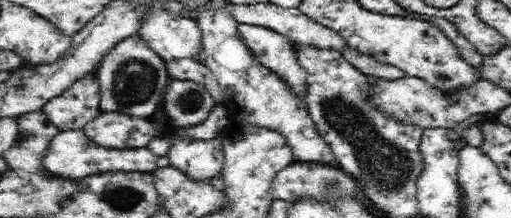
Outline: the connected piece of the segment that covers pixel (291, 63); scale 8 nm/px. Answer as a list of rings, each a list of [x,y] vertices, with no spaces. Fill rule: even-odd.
[[[240,24],[240,35],[256,60],[275,72],[296,100],[305,104],[308,96],[308,69],[300,63],[300,51],[292,42],[272,29]]]

